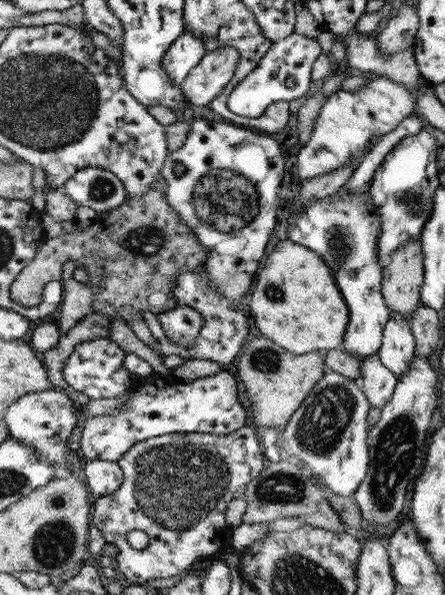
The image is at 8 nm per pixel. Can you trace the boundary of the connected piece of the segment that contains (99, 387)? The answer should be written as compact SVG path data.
M101 337L80 343L66 363L65 379L69 381L71 387L86 394L91 400L108 399L111 402L115 398L126 395L134 387L133 373L126 366L127 355L128 353L119 343L111 338Z

